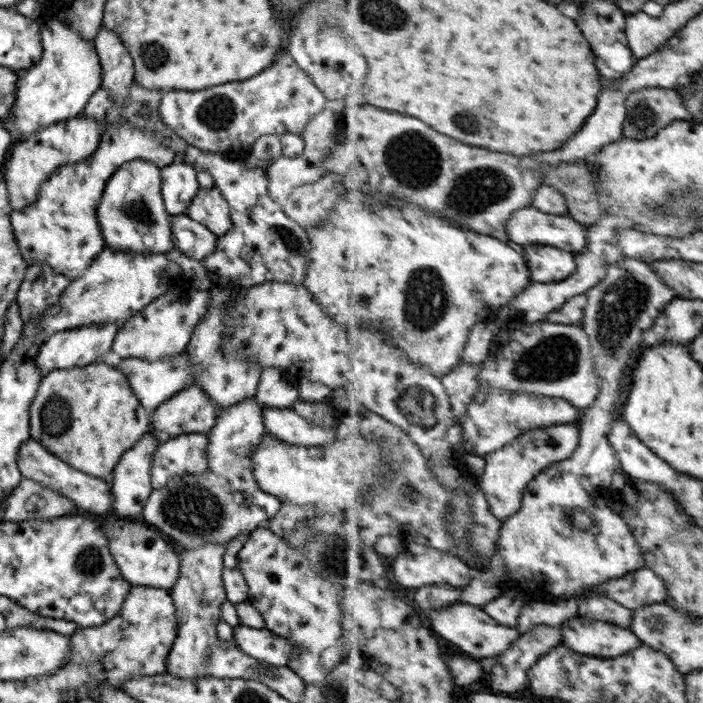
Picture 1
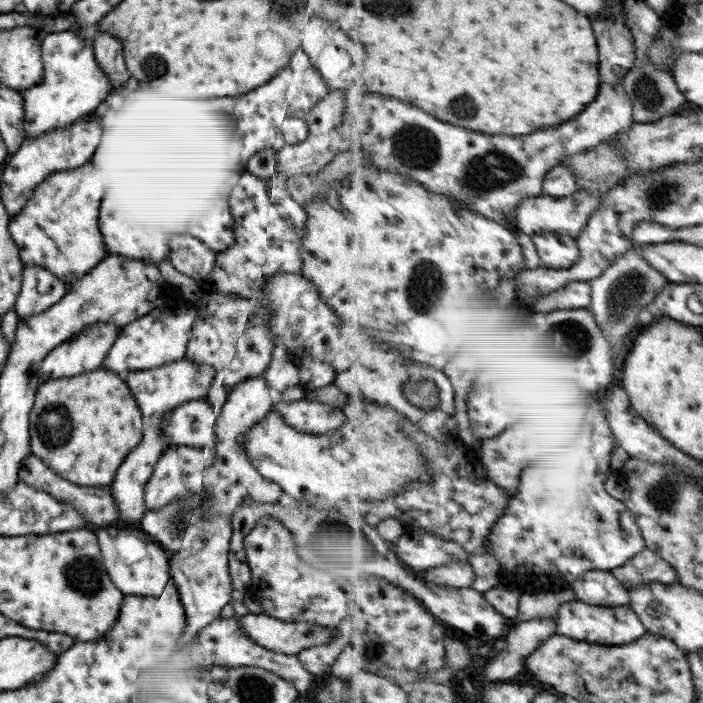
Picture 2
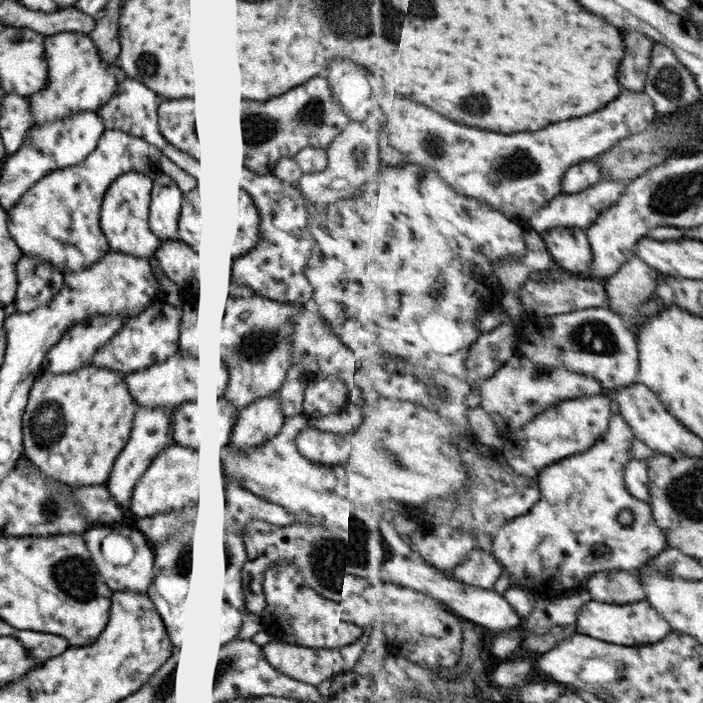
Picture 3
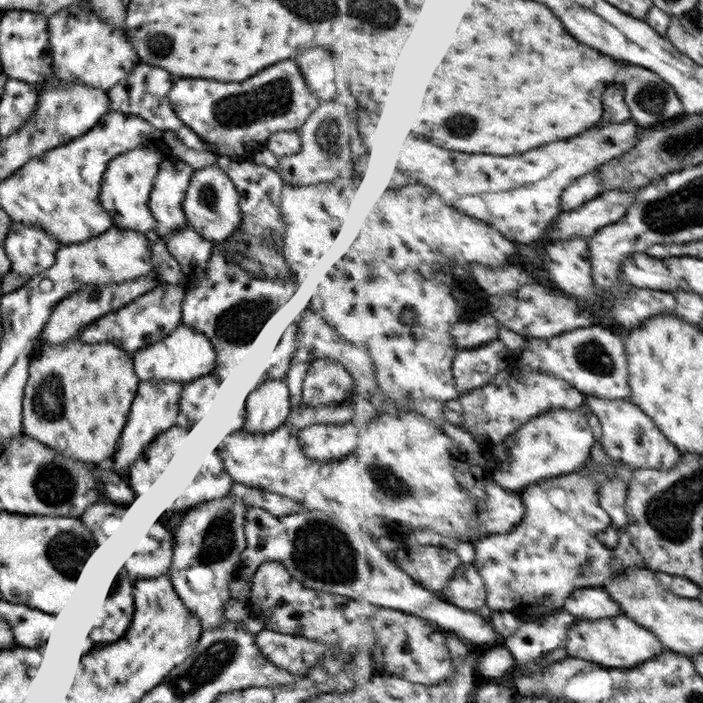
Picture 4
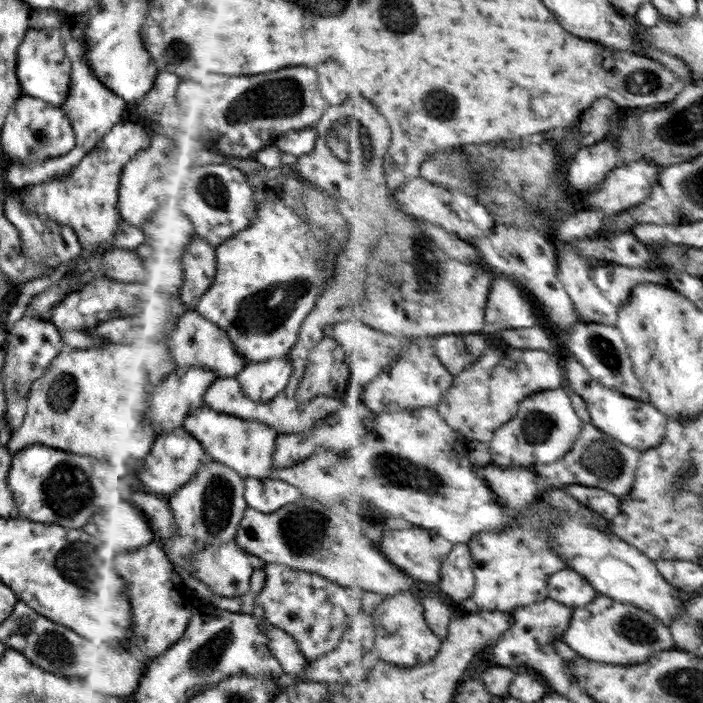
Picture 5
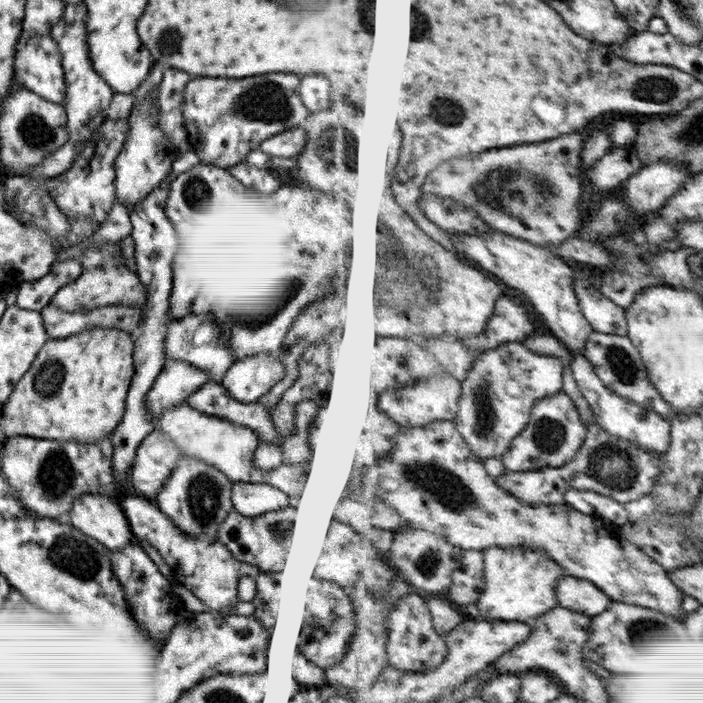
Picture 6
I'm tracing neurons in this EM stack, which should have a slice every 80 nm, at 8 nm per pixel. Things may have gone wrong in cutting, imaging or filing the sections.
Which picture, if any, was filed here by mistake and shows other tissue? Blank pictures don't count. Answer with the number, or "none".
none

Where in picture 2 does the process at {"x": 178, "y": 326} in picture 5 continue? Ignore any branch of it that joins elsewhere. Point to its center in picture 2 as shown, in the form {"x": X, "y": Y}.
{"x": 159, "y": 391}

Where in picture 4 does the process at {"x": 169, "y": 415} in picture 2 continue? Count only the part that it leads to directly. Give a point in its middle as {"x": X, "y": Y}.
{"x": 199, "y": 401}

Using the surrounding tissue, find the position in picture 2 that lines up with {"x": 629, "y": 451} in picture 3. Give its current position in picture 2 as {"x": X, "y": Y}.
{"x": 603, "y": 452}

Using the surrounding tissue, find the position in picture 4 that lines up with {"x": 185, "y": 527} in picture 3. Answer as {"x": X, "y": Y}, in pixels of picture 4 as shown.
{"x": 209, "y": 519}

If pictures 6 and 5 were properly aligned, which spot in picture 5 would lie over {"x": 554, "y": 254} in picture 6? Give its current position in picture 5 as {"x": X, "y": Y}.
{"x": 545, "y": 246}

